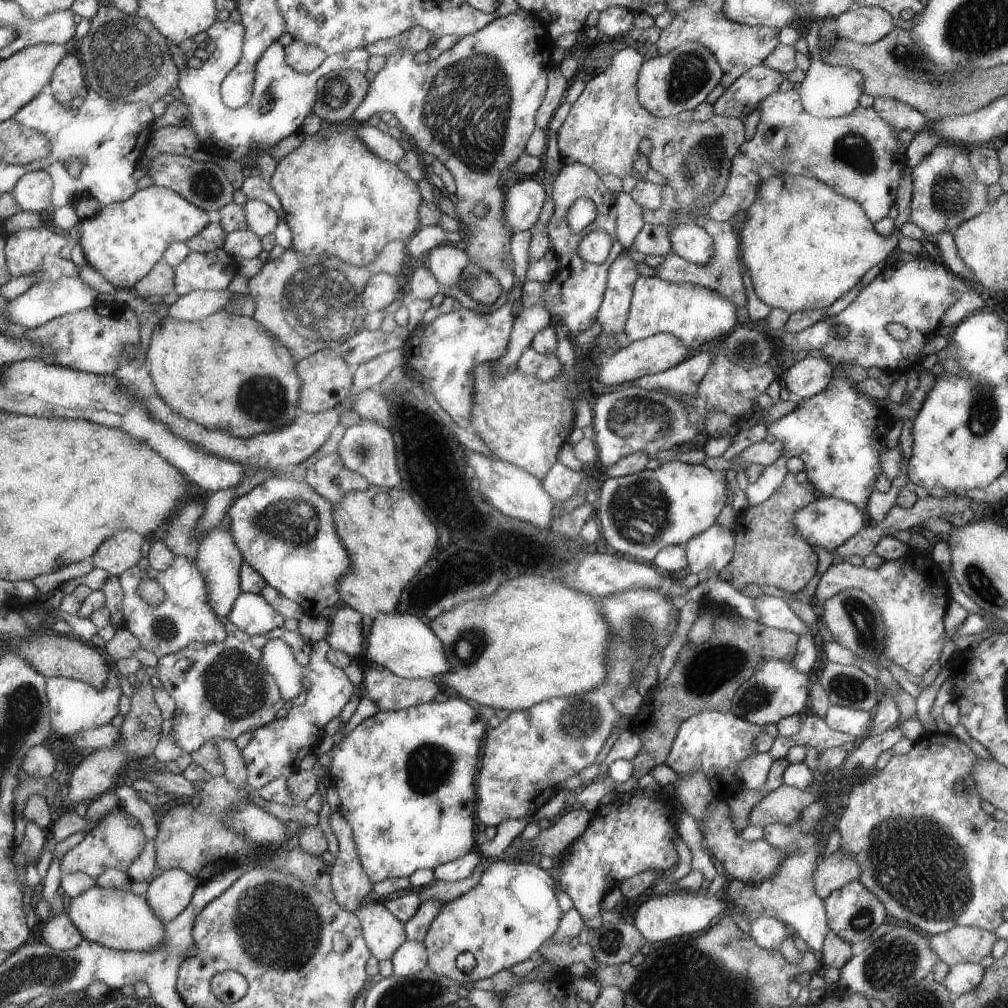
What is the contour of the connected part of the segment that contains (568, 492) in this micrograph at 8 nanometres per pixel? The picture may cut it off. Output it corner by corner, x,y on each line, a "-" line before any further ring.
558,461
543,478
542,483
558,502
565,502
580,490
585,477
584,471
573,471

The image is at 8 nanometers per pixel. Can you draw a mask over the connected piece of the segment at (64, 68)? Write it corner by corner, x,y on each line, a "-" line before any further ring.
74,51
68,54
55,68
54,76
48,84
48,89
56,100
64,106
70,106
70,101
76,96
85,95
88,91
83,62

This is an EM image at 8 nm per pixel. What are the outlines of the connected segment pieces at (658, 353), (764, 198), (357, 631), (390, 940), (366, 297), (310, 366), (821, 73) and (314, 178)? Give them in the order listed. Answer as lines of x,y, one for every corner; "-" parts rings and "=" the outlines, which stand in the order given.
658,333
648,338
632,341
626,348
617,351
610,359
603,361
598,366
596,380
604,386
618,386
624,382
635,382
644,375
653,375
682,363
684,359
691,356
690,349
674,335
=
781,174
780,176
770,176
762,180
755,202
752,203
752,206
749,207
747,211
748,220
746,220
744,230
741,230
739,236
740,239
743,240
744,262
748,267
752,288
754,288
756,296
758,296
764,304
771,306
771,308
782,308
782,310
786,310
786,312
790,314
812,309
827,309
831,304
834,304
840,296
844,296
848,290
852,290
854,286
858,285
860,278
862,278
872,266
876,266
878,262
886,260
886,258
894,252
894,249
897,248
901,236
900,230
896,230
889,238
883,237
880,232
876,230
874,222
867,215
860,203
837,193
832,187
812,177
=
352,607
340,608
329,619
329,634
325,640
332,649
349,654
352,662
362,658
364,638
362,638
362,615
=
364,902
355,912
362,925
363,936
367,937
372,956
379,961
391,960
392,955
406,943
406,924
378,902
=
388,273
371,276
363,292
363,304
368,313
382,311
398,298
398,292
401,292
402,286
398,286
396,279
398,278
=
322,349
306,359
298,360
298,375
302,378
299,410
304,413
323,413
342,404
350,394
353,384
353,368
337,350
=
818,52
810,57
811,65
800,84
799,96
802,98
803,107
812,116
823,119
843,117
850,114
860,106
859,98
863,93
863,73
856,69
840,65
827,65
=
352,122
347,123
346,126
334,124
335,132
322,140
319,140
315,134
313,136
306,136
299,148
293,150
293,152
289,153
285,158
282,158
279,162
279,166
276,167
276,172
273,172
271,176
270,184
280,197
281,205
285,212
285,221
289,224
293,232
293,245
290,249
297,250
304,256
337,256
340,260
350,263
351,265
363,267
373,263
388,243
392,241
406,242
406,238
410,238
412,234
416,234
416,230
420,228
420,222
418,222
418,208
420,208
420,204
422,204
422,196
420,196
420,190
418,190
418,183
414,182
411,177
401,170
398,164
376,158
376,156
368,150
364,142
355,134
355,130
357,129
355,125
356,124

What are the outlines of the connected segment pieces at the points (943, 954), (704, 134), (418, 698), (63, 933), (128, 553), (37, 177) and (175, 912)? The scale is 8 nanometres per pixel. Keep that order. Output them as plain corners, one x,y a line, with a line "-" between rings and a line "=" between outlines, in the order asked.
958,925
930,938
939,960
951,967
958,963
979,963
991,954
999,937
994,931
=
634,48
620,49
611,60
611,65
586,83
576,102
571,105
566,120
556,133
557,145
564,165
582,163
595,170
600,176
615,174
621,179
632,174
633,162
639,152
642,139
649,139
652,145
648,157
652,169
663,174
674,188
679,208
668,223
664,225
645,224
636,235
632,248
650,254
662,256
672,252
671,232
678,223
696,223
698,215
704,215
704,209
715,203
728,182
731,164
742,146
744,122
741,118
714,115
707,121
680,121
677,117
664,118
650,114
638,100
637,80
640,67
644,64
643,56
=
370,666
364,673
362,694
378,705
379,711
397,711
430,701
440,688
435,679
405,679
387,668
=
64,912
44,922
42,936
47,945
57,951
72,950
85,938
=
130,529
118,531
95,552
93,565
112,576
122,575
124,571
138,566
144,542
146,538
142,538
140,533
=
30,171
20,180
14,194
23,210
42,212
50,206
50,194
54,192
54,181
46,171
=
166,869
148,884
142,896
148,900
155,915
166,924
186,910
196,886
196,878
184,869

